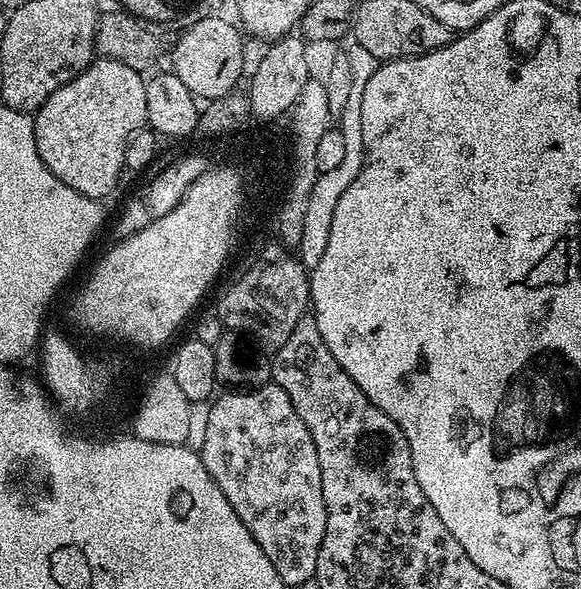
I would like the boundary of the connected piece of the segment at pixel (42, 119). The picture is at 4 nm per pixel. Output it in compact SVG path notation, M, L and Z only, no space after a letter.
M107 57L93 58L85 71L79 73L66 85L62 85L41 107L36 108L32 121L32 133L36 142L38 157L62 181L78 193L100 201L116 187L116 178L125 170L124 147L134 132L147 124L145 76L130 69L123 59Z

